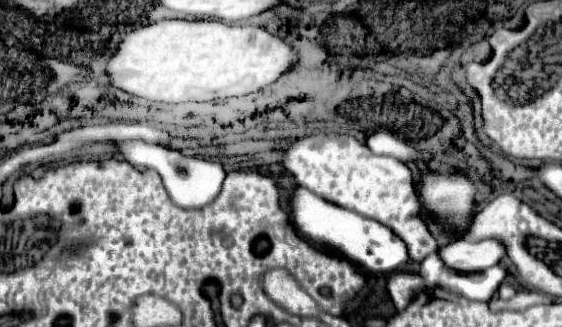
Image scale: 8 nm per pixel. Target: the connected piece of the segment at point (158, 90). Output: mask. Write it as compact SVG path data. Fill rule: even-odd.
M162 20L128 32L116 54L108 60L106 72L112 78L112 86L138 98L158 102L206 102L258 92L274 84L296 64L298 52L262 26L228 26L220 20Z

